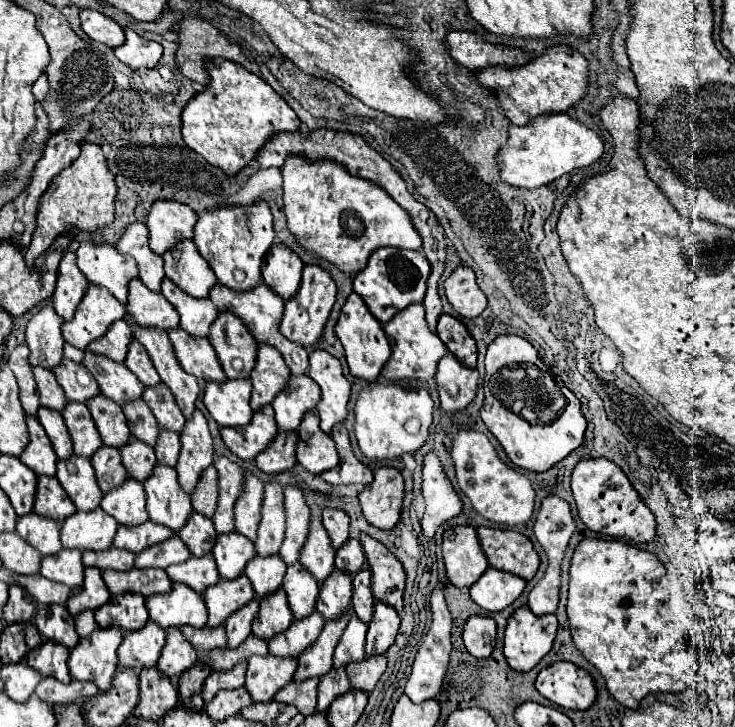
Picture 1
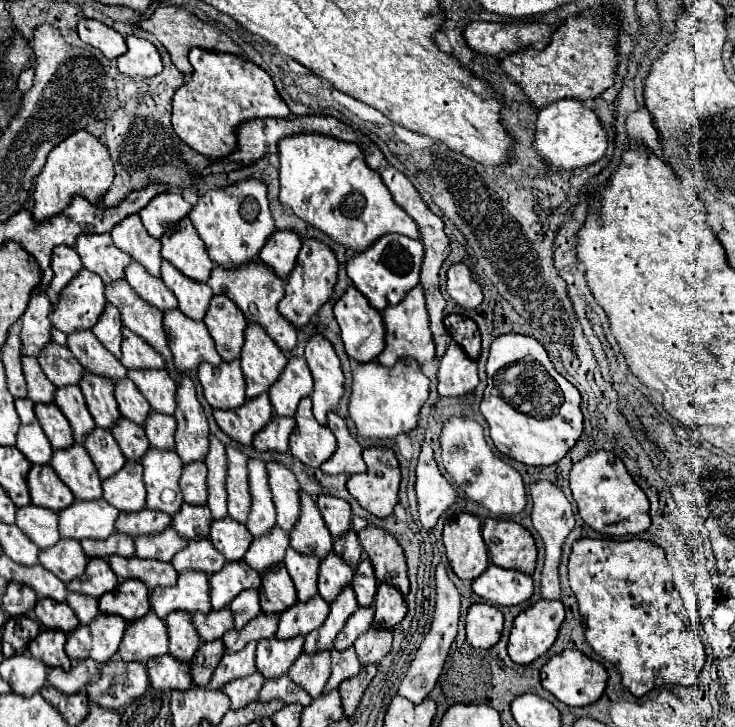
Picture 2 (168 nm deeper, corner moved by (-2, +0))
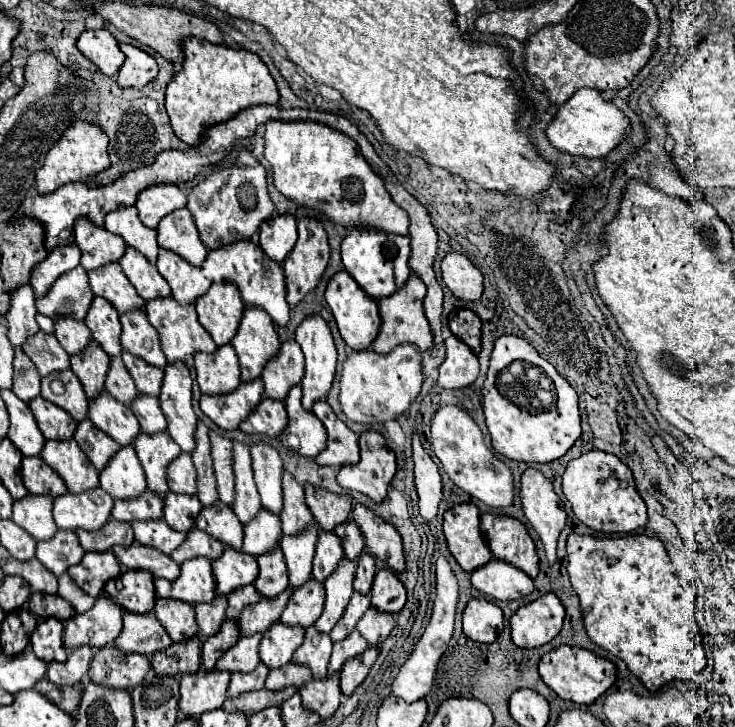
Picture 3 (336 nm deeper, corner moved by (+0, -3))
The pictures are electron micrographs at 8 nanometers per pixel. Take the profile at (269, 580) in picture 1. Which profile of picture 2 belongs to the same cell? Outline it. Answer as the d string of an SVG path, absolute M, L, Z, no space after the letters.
M274 528L270 534L262 538L254 538L250 544L244 560L250 568L254 568L260 576L280 564L284 560L284 552L288 548L288 534L282 532L282 528Z

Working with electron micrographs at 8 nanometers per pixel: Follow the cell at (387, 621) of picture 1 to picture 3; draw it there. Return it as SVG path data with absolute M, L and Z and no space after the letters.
M380 569L374 577L370 597L376 609L386 613L398 613L406 603L406 589L398 575L394 575L394 571Z

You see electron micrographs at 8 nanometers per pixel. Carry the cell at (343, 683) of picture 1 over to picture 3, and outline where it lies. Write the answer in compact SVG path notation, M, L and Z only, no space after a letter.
M356 629L346 639L334 643L334 651L332 651L332 657L330 657L330 663L328 663L328 675L340 671L344 661L348 661L354 655L362 653L366 647L368 647L366 639L362 639L362 635Z

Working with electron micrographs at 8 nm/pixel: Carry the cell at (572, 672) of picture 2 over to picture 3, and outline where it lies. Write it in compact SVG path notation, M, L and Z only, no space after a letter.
M560 645L546 653L540 661L540 677L542 681L562 699L574 701L578 705L590 705L594 703L606 689L612 687L616 681L616 667L612 661L602 659L594 655L588 649L582 647L570 647L570 645Z

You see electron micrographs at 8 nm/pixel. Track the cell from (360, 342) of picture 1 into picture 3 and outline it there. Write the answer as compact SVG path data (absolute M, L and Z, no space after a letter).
M342 269L330 277L328 287L326 287L326 301L330 305L330 311L338 323L338 329L340 329L340 335L344 337L344 341L356 351L370 347L370 343L374 341L374 337L380 331L378 303L370 295L366 295L366 291L362 291L362 287L348 275L348 271Z

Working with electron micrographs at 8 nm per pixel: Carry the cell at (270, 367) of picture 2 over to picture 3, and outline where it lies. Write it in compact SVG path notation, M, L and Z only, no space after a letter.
M254 307L244 309L238 333L230 343L240 359L242 381L260 377L268 359L272 359L280 349L274 321L266 315L266 311L254 311Z

